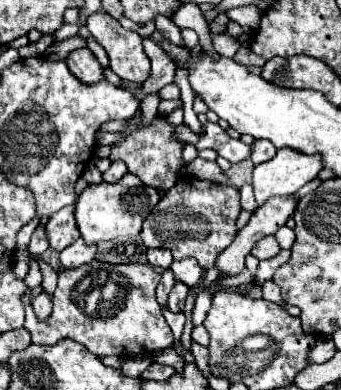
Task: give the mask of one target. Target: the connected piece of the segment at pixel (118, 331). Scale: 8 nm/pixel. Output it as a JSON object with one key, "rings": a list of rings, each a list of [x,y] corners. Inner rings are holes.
{"rings":[[[97,260],[75,268],[75,270],[61,270],[59,272],[59,286],[53,294],[53,312],[49,316],[49,320],[39,322],[35,318],[35,314],[30,301],[30,288],[22,297],[25,309],[25,328],[31,332],[31,340],[39,346],[51,346],[55,342],[59,342],[61,338],[71,338],[77,340],[79,344],[87,346],[95,356],[147,356],[159,350],[165,350],[173,344],[173,336],[171,330],[161,314],[161,306],[155,300],[155,288],[161,282],[161,274],[147,264],[127,264],[123,266],[123,274],[129,280],[129,292],[125,296],[123,302],[123,312],[115,312],[109,316],[101,316],[99,312],[95,314],[87,314],[83,308],[83,298],[85,294],[93,288],[93,276],[97,276],[105,266]]]}

